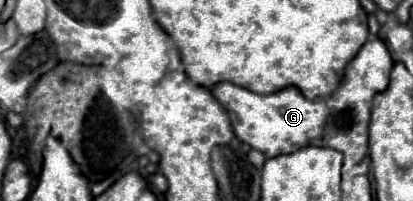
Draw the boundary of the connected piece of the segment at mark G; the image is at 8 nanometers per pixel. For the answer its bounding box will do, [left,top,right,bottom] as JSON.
[210,40,392,162]

